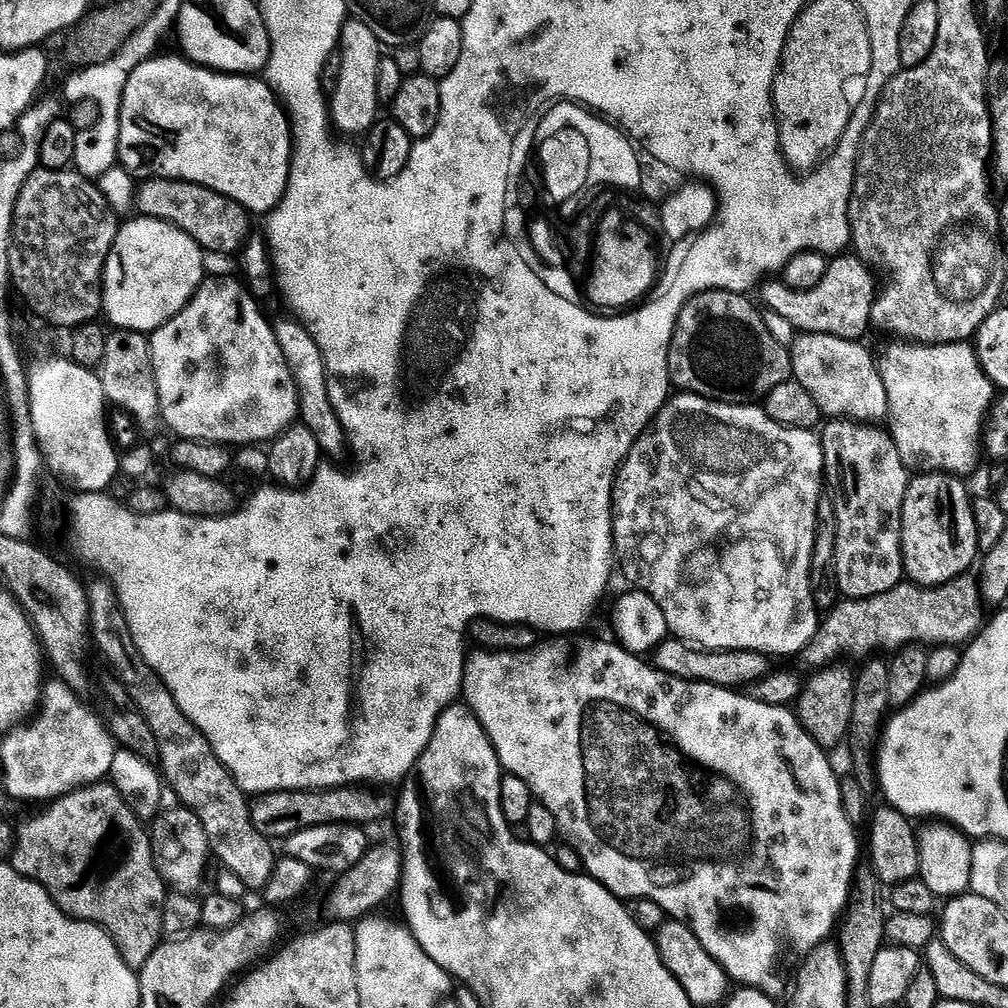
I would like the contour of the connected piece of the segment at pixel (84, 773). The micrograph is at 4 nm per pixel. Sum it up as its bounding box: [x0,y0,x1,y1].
[2,678,117,804]

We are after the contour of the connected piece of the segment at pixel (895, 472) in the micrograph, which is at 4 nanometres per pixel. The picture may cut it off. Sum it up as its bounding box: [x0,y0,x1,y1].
[824,430,910,600]

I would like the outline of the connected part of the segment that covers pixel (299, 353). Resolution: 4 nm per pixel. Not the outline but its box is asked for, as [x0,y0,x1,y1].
[274,319,346,457]

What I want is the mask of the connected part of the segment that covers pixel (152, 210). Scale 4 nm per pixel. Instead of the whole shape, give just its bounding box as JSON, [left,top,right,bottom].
[134,178,250,254]

